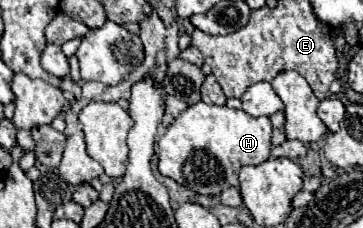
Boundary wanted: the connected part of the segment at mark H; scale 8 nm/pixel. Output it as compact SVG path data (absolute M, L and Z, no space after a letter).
M196 102L188 106L158 138L158 170L162 176L192 188L198 194L218 196L230 186L238 186L238 170L246 164L262 164L270 156L272 126L266 116L254 118L244 110L230 110Z

